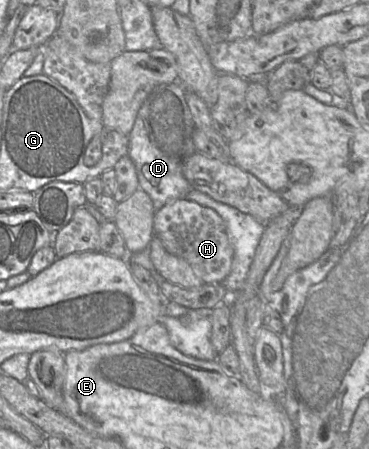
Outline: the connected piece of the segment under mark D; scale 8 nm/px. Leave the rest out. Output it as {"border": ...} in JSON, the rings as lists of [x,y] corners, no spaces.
{"border":[[[177,82],[155,86],[143,101],[129,134],[127,155],[135,165],[139,188],[149,195],[155,210],[174,200],[185,198],[190,191],[194,190],[182,173],[183,159],[196,151],[192,140],[196,124],[185,95],[186,87],[179,86]]]}

